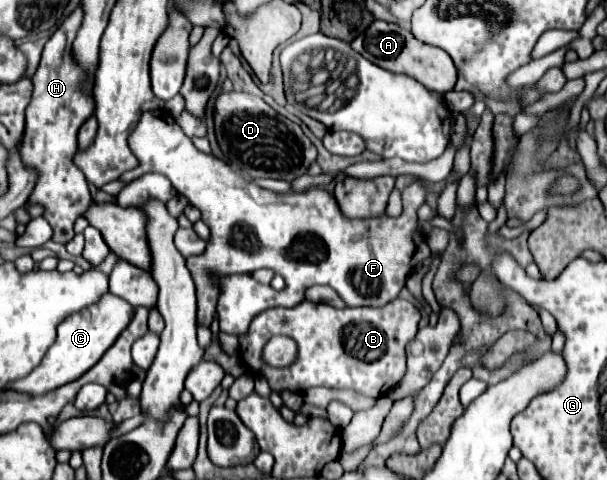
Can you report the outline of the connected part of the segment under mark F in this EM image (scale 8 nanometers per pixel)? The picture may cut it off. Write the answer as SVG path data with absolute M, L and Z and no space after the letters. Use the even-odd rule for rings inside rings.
M148 111L142 113L136 129L128 137L130 149L140 161L140 165L132 171L126 171L120 181L130 183L136 177L144 173L162 173L170 179L174 189L188 199L190 205L198 207L202 213L202 221L210 227L212 241L206 245L206 251L198 257L188 257L186 265L194 277L196 293L198 293L198 323L204 321L206 325L212 323L212 315L218 303L218 315L220 315L220 329L232 335L246 333L252 317L256 317L260 311L268 307L294 307L304 299L304 291L312 285L330 285L348 307L384 307L386 303L394 301L404 287L404 279L408 271L424 261L430 255L430 249L424 241L424 237L416 229L416 209L424 203L424 187L420 183L412 183L402 193L404 211L400 217L390 219L386 215L366 221L348 221L338 205L336 199L322 191L322 189L308 189L302 193L274 193L268 189L262 189L254 185L252 181L244 179L240 173L230 169L222 159L216 159L214 155L206 155L194 147L194 143L184 135L180 125L174 121L174 117L168 111ZM258 269L272 269L278 275L284 277L286 289L274 291L270 285L264 285L256 281L252 271ZM232 275L224 281L222 293L216 277Z

